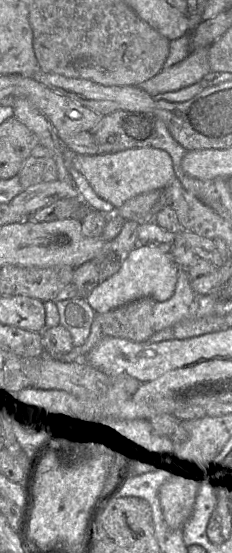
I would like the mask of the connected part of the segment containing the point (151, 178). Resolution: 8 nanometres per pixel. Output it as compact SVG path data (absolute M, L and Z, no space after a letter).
M152 147L134 148L111 154L75 154L72 164L86 178L97 196L111 203L116 209L137 195L165 189L176 176L169 154Z

